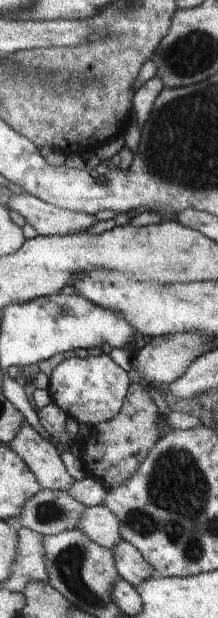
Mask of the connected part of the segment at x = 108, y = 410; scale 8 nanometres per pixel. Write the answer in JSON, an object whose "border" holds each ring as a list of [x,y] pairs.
{"border":[[[106,353],[98,357],[89,355],[85,359],[69,354],[62,363],[54,367],[49,381],[47,391],[52,397],[53,404],[58,405],[79,423],[92,427],[110,421],[118,415],[131,385],[128,373],[114,363]]]}

